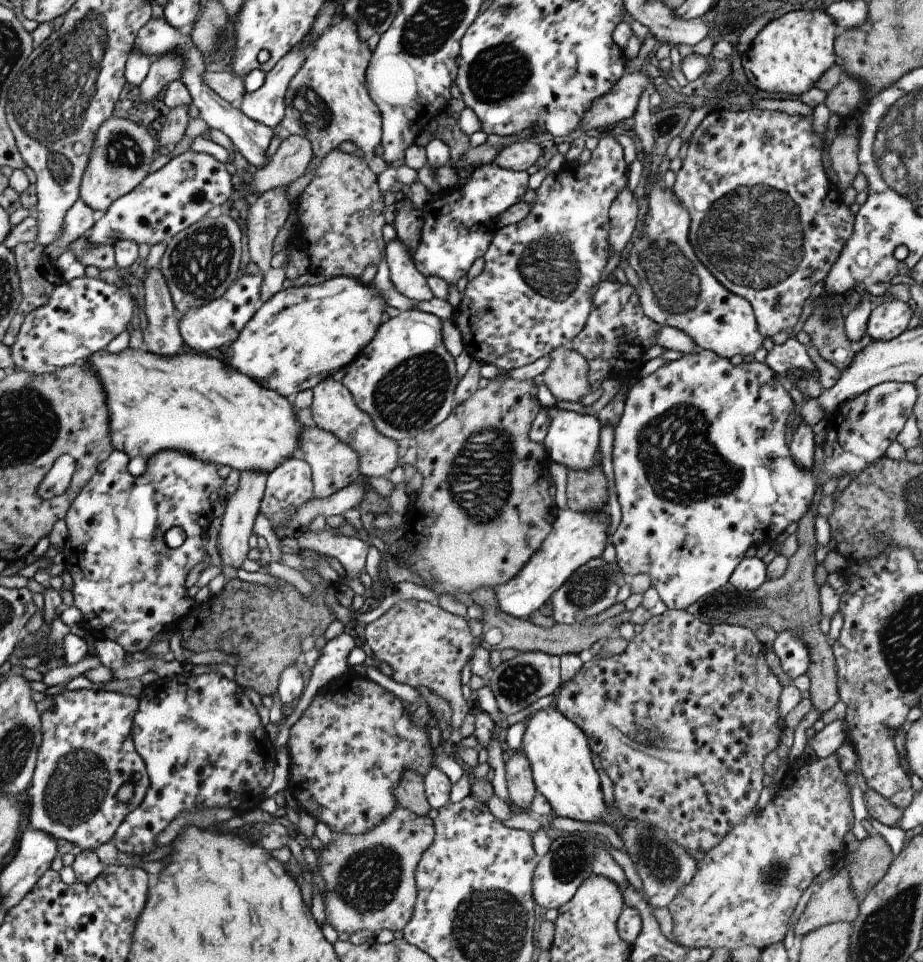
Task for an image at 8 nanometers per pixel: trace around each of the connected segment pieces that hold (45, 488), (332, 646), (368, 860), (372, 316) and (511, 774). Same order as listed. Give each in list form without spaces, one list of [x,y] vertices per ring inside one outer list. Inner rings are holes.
[[[69,455],[56,458],[44,474],[42,481],[36,486],[37,496],[46,501],[61,496],[69,486],[74,467],[75,461]]]
[[[342,632],[333,639],[328,640],[318,650],[318,657],[310,668],[311,675],[309,681],[303,687],[302,693],[298,696],[297,700],[295,700],[294,710],[282,722],[279,734],[272,743],[275,750],[286,745],[291,725],[309,706],[315,691],[349,670],[349,667],[346,665],[346,656],[353,647],[354,643],[351,636]]]
[[[396,802],[396,807],[377,825],[371,830],[365,831],[364,833],[358,835],[348,835],[345,833],[333,834],[333,840],[329,845],[323,846],[323,851],[321,853],[321,862],[317,862],[317,870],[319,871],[321,878],[326,886],[326,892],[322,893],[324,896],[324,912],[326,916],[326,921],[337,931],[345,932],[345,934],[351,934],[357,932],[358,930],[368,930],[374,931],[382,928],[387,930],[402,930],[405,923],[409,920],[412,915],[412,908],[415,904],[416,899],[416,888],[414,881],[414,872],[421,854],[427,850],[427,847],[431,844],[434,835],[434,824],[433,820],[429,819],[427,816],[422,817],[403,807],[399,806]]]
[[[339,275],[319,283],[312,281],[308,285],[288,287],[277,291],[253,313],[237,338],[229,344],[223,364],[274,390],[284,399],[291,399],[298,392],[312,389],[321,380],[331,378],[349,364],[373,338],[386,307],[379,290],[373,290],[371,284],[363,285],[355,277]]]
[[[520,751],[507,752],[504,762],[504,777],[508,790],[509,806],[512,810],[525,811],[536,793],[529,761]]]

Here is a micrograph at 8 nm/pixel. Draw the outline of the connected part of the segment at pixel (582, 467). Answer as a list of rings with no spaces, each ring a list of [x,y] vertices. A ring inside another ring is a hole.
[[[546,408],[551,422],[542,441],[547,456],[555,463],[562,463],[567,469],[574,471],[589,471],[598,463],[599,454],[599,421],[594,415],[580,415],[573,411],[563,411],[557,408]]]

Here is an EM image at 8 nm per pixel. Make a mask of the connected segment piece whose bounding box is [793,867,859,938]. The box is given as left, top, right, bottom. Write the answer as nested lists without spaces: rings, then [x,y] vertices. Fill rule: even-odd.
[[[845,867],[813,891],[803,911],[793,924],[793,936],[803,936],[816,928],[855,920],[859,898],[849,888],[850,880]]]

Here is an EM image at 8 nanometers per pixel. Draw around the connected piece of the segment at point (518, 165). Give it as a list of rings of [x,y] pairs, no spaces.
[[[519,140],[503,147],[491,164],[495,163],[500,167],[514,171],[525,171],[531,164],[535,164],[539,156],[541,156],[539,145]]]

